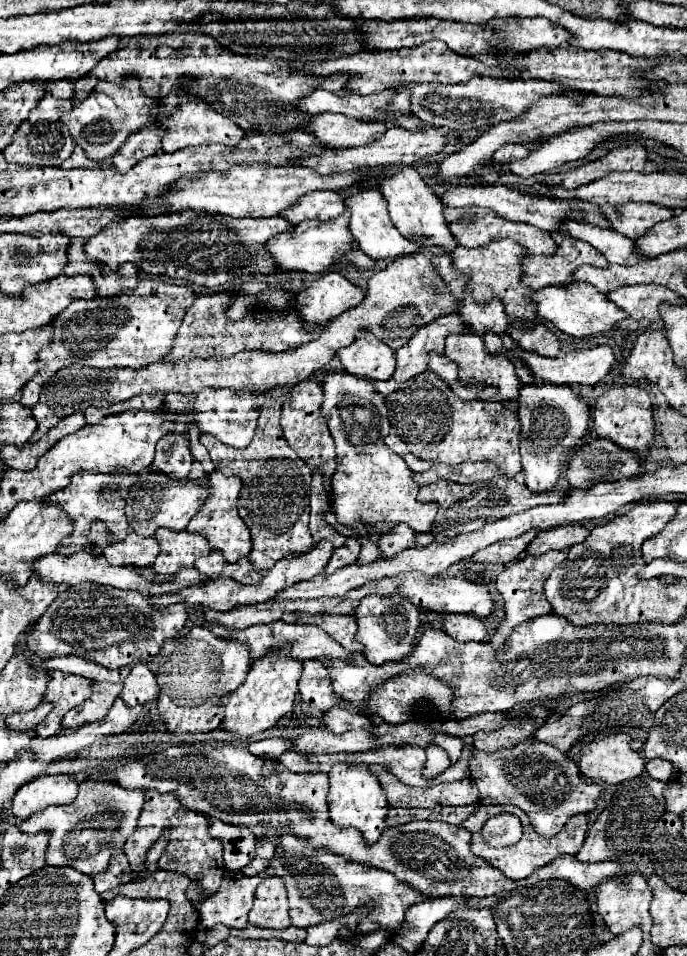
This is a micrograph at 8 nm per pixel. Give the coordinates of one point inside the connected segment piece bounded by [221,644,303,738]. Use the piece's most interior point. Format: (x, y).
(268, 693)

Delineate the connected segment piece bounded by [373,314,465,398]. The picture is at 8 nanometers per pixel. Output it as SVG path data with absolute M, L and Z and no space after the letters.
M449 314L449 316L439 316L433 322L421 326L417 334L401 346L395 356L397 356L397 368L391 376L391 380L377 380L373 382L375 392L379 392L383 398L389 396L395 388L399 388L401 382L421 374L427 370L427 356L431 352L445 352L445 338L453 332L463 332L463 320L459 314Z

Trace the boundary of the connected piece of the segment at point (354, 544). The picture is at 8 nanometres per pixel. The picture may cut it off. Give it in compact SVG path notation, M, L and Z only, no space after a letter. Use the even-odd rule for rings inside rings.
M349 536L349 538L345 540L345 544L339 546L339 548L333 552L333 556L331 556L331 560L329 560L325 572L331 574L331 572L335 572L337 568L355 564L359 552L361 552L361 542L359 542L355 536Z

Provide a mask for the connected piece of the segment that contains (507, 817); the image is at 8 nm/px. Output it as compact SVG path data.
M503 812L499 816L491 816L487 824L483 824L483 840L491 844L491 848L503 848L517 844L523 834L523 824L515 814Z

